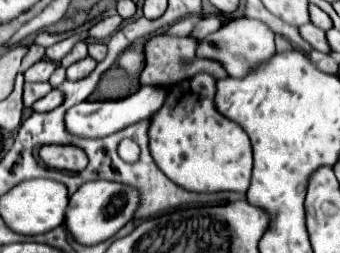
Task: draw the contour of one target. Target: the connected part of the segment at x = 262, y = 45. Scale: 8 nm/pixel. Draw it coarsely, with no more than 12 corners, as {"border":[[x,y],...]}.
{"border":[[230,20],[200,40],[198,58],[248,76],[274,54],[274,32]]}

